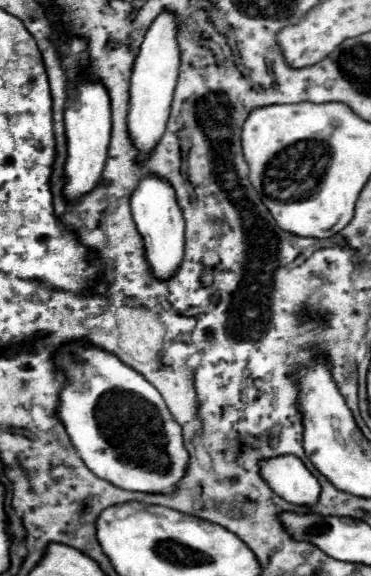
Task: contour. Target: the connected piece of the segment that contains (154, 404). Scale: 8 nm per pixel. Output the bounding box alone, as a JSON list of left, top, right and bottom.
[58,344,190,494]

